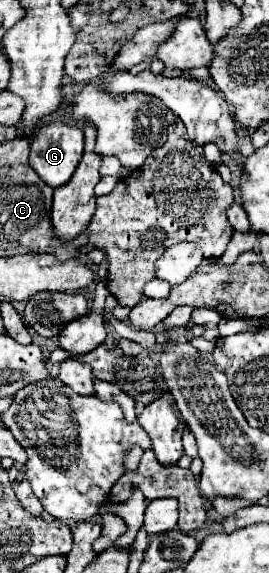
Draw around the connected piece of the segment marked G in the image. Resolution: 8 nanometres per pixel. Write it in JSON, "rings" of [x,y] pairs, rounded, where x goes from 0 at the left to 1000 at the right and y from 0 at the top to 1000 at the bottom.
{"rings":[[[171,215],[156,218],[134,236],[119,239],[112,250],[112,288],[126,291],[126,298],[149,305],[149,312],[186,323],[186,326],[230,326],[260,316],[260,309],[275,305],[297,277],[305,277],[305,264],[312,264],[312,232],[297,222],[283,218],[245,218],[245,215]]]}

